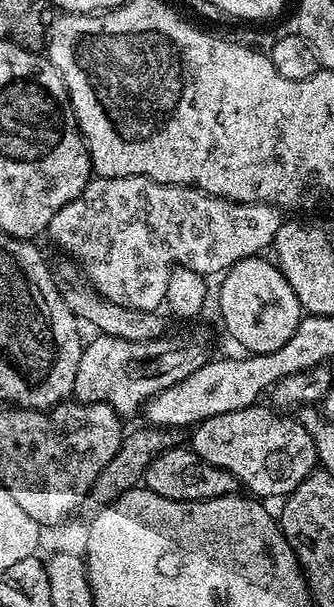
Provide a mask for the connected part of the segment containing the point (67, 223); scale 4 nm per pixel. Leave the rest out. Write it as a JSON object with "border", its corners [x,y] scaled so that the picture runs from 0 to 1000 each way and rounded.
{"border":[[[386,288],[383,292],[347,292],[344,295],[296,295],[272,293],[269,303],[260,305],[240,318],[240,325],[228,325],[204,338],[192,338],[180,344],[180,351],[168,351],[168,357],[156,357],[144,376],[144,389],[177,407],[177,415],[195,417],[213,428],[231,432],[246,442],[260,460],[278,466],[284,476],[296,479],[308,493],[335,496],[347,502],[371,502],[395,509],[443,509],[446,512],[473,512],[497,498],[497,478],[503,476],[506,453],[527,438],[557,438],[563,443],[584,445],[587,450],[635,456],[635,453],[674,450],[689,445],[701,435],[716,433],[722,427],[772,423],[787,418],[784,414],[817,402],[826,384],[850,366],[850,354],[829,339],[805,334],[710,334],[692,328],[671,325],[647,325],[626,321],[608,315],[587,313],[584,308],[530,308],[512,301],[470,301],[428,288]]]}

